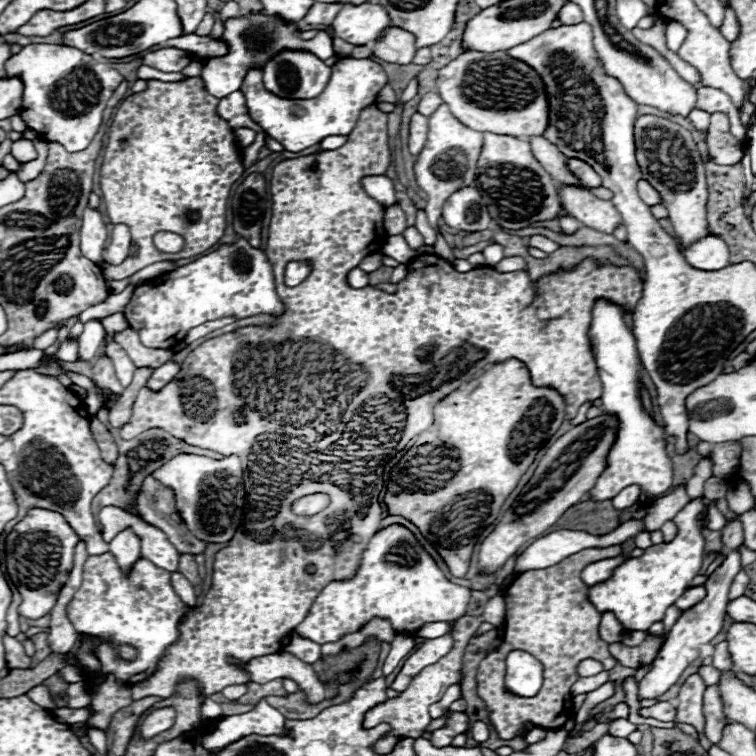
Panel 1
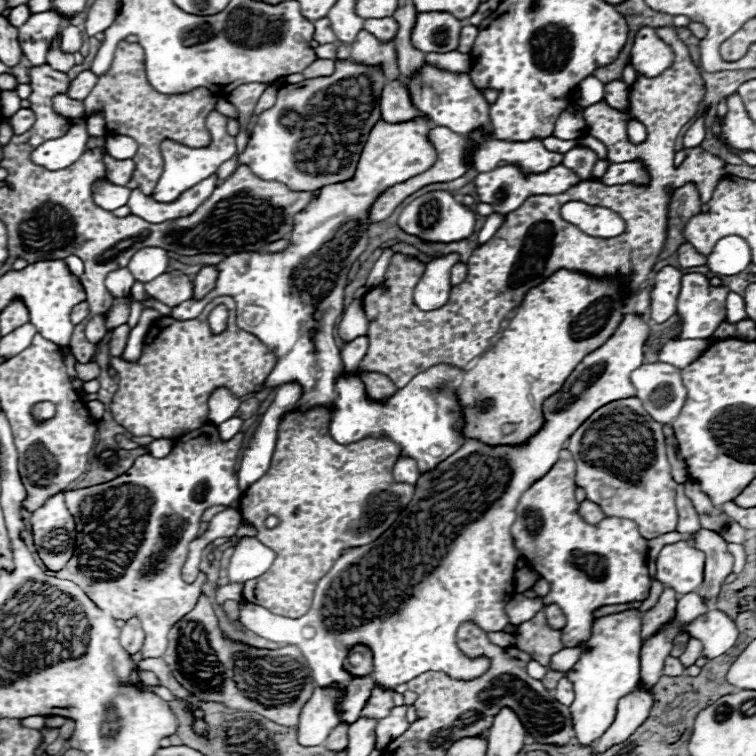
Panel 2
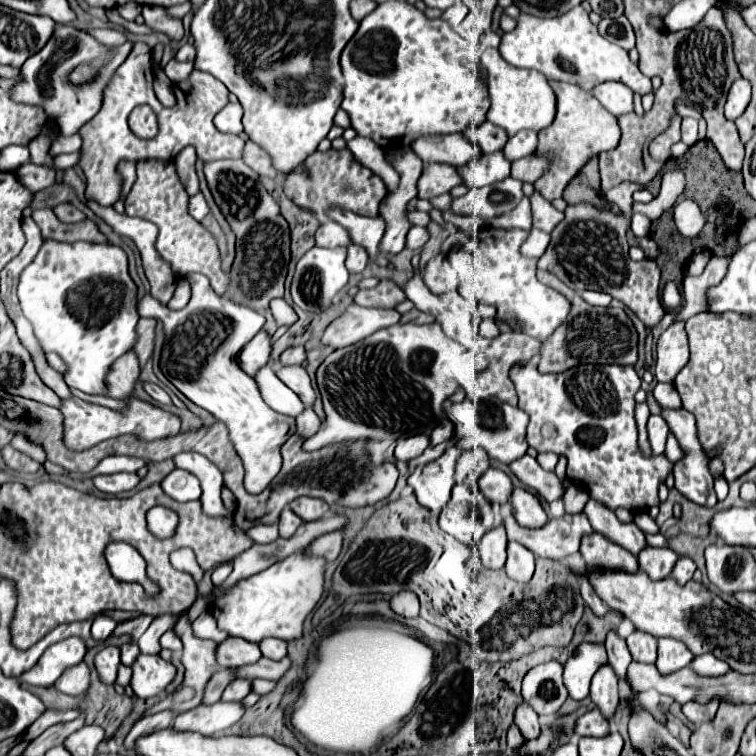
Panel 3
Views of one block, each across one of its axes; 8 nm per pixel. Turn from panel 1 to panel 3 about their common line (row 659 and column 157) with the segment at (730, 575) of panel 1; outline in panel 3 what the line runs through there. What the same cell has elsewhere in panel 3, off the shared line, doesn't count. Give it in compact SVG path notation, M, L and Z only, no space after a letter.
M140 654L136 664L132 664L132 690L138 698L148 700L158 696L176 676L176 668L170 662L164 662L160 656Z

